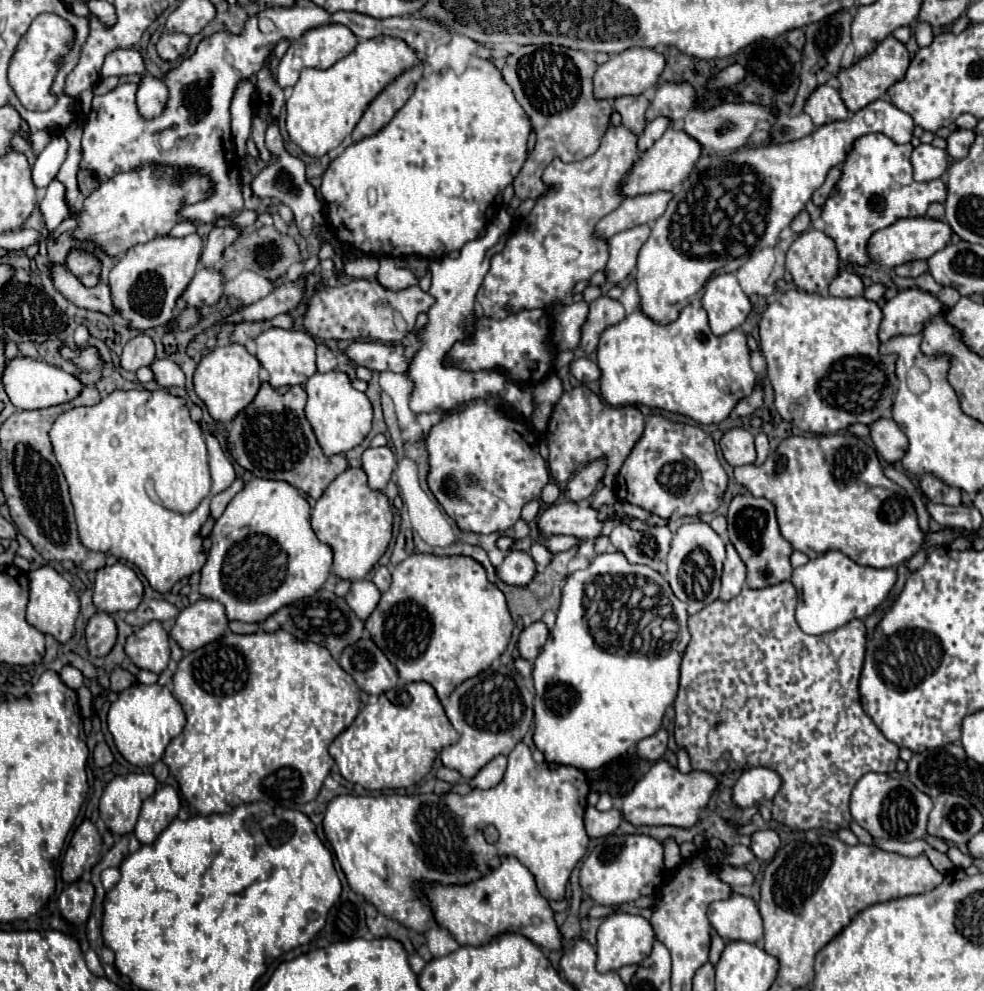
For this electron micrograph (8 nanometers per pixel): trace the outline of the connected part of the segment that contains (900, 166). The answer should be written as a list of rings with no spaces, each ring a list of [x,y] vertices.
[[[881,133],[863,135],[853,143],[847,159],[843,161],[841,179],[827,197],[821,213],[825,233],[835,239],[841,263],[871,265],[873,259],[869,257],[867,245],[873,233],[889,227],[901,217],[921,217],[929,203],[945,201],[947,189],[943,181],[941,185],[919,185],[913,179],[911,151],[913,145],[897,145]]]

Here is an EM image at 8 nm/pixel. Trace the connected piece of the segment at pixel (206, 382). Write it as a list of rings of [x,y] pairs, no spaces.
[[[231,343],[225,347],[215,347],[209,355],[201,357],[195,375],[193,375],[193,383],[195,383],[195,393],[199,395],[199,399],[207,405],[209,415],[215,421],[221,423],[229,423],[243,407],[247,407],[253,397],[259,391],[259,367],[261,363],[257,361],[255,355],[251,355],[243,345]]]

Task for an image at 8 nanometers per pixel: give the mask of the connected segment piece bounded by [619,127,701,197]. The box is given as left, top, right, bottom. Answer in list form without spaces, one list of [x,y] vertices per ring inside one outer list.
[[[669,127],[659,141],[653,143],[651,149],[647,149],[633,167],[625,173],[619,193],[623,197],[637,197],[637,195],[649,195],[657,191],[673,191],[693,169],[695,161],[701,157],[701,145],[693,141],[685,131]]]

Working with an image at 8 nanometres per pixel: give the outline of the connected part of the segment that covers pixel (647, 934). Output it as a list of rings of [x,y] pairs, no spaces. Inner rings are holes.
[[[615,913],[605,917],[597,931],[597,969],[605,973],[605,971],[617,971],[623,965],[639,965],[645,957],[649,957],[653,947],[653,937],[655,931],[651,923],[641,915]]]

